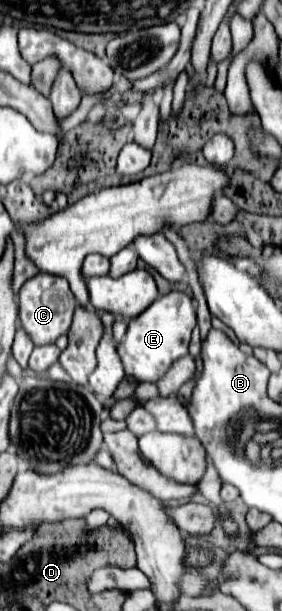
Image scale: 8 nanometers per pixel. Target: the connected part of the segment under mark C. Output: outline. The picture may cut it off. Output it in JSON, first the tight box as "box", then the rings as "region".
{"box":[19,273,77,347],"region":[[[37,273],[33,279],[25,281],[25,285],[21,287],[19,297],[21,297],[21,305],[19,305],[21,327],[27,329],[27,333],[31,335],[31,339],[37,347],[51,345],[61,335],[69,333],[71,315],[73,315],[73,309],[75,309],[77,301],[75,301],[75,297],[69,289],[69,283],[65,283],[65,279],[55,277],[55,275]]]}

